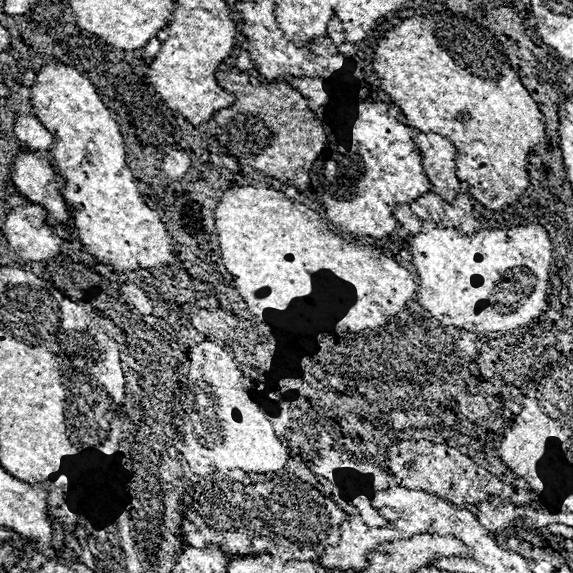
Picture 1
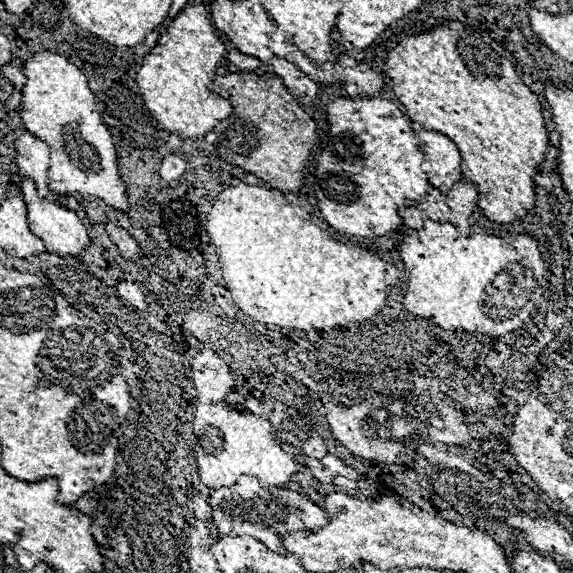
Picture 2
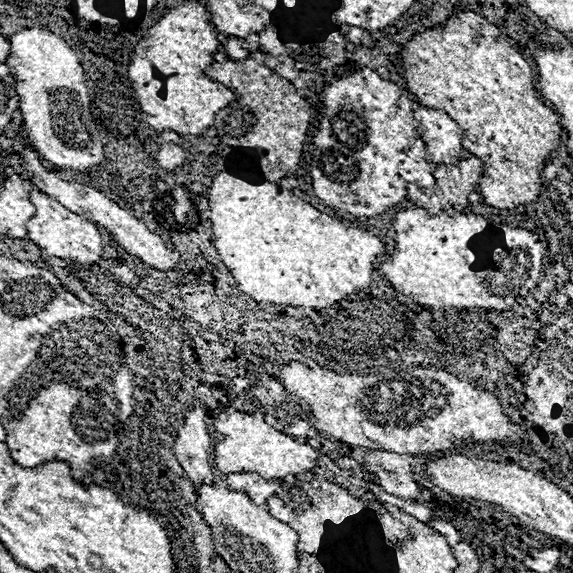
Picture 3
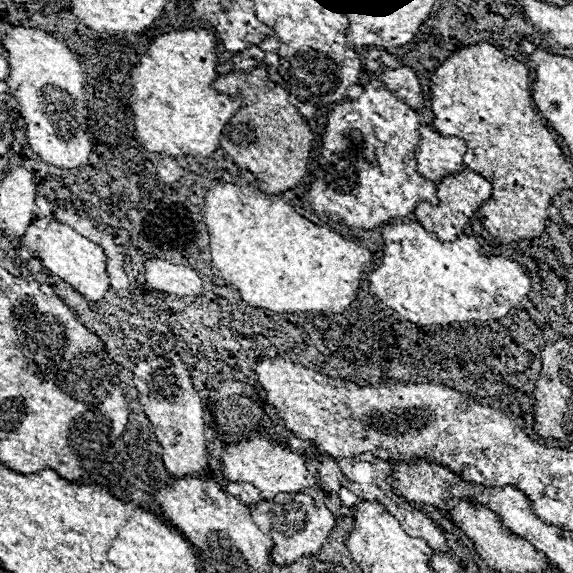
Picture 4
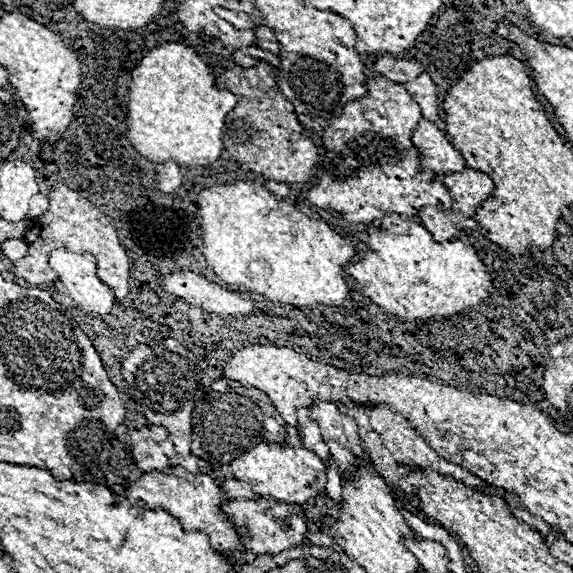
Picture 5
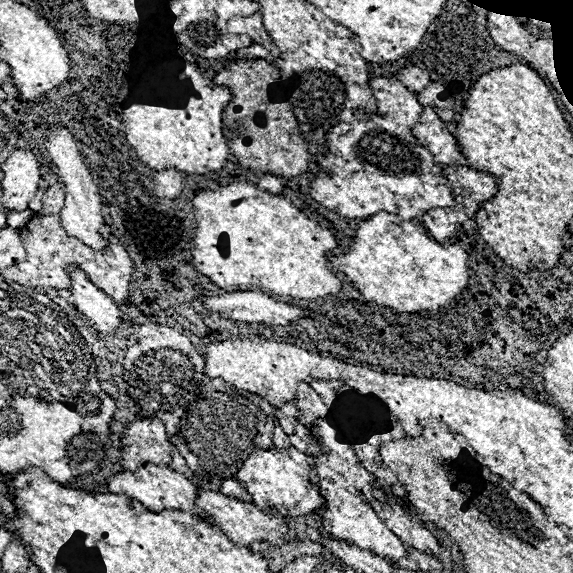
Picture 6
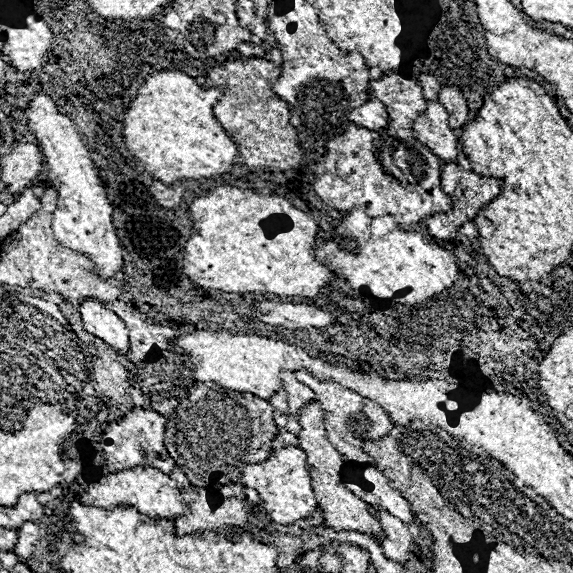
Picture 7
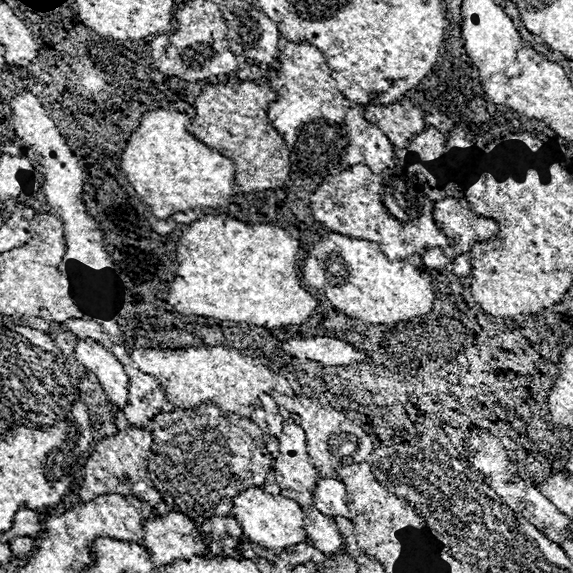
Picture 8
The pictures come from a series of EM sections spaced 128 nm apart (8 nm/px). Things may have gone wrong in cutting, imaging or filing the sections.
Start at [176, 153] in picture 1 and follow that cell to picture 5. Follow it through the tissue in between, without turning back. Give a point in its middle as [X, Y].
[169, 177]

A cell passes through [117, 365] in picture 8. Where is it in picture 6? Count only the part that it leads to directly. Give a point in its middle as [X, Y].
[89, 299]

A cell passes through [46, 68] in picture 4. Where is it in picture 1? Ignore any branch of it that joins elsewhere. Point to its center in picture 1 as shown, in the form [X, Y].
[117, 228]

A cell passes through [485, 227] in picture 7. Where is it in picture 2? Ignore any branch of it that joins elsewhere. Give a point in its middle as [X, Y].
[452, 80]

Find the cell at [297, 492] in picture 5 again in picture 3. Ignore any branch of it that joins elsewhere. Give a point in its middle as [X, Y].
[242, 442]

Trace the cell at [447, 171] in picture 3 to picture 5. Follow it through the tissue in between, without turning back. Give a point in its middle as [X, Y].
[470, 189]

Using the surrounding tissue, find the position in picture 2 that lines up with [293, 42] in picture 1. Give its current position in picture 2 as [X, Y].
[289, 45]

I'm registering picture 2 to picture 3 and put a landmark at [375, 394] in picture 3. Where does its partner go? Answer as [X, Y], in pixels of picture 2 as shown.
[371, 412]

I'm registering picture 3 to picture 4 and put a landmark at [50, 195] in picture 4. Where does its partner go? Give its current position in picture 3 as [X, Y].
[49, 184]

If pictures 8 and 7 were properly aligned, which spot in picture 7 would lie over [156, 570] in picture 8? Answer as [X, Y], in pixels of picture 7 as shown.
[170, 545]

